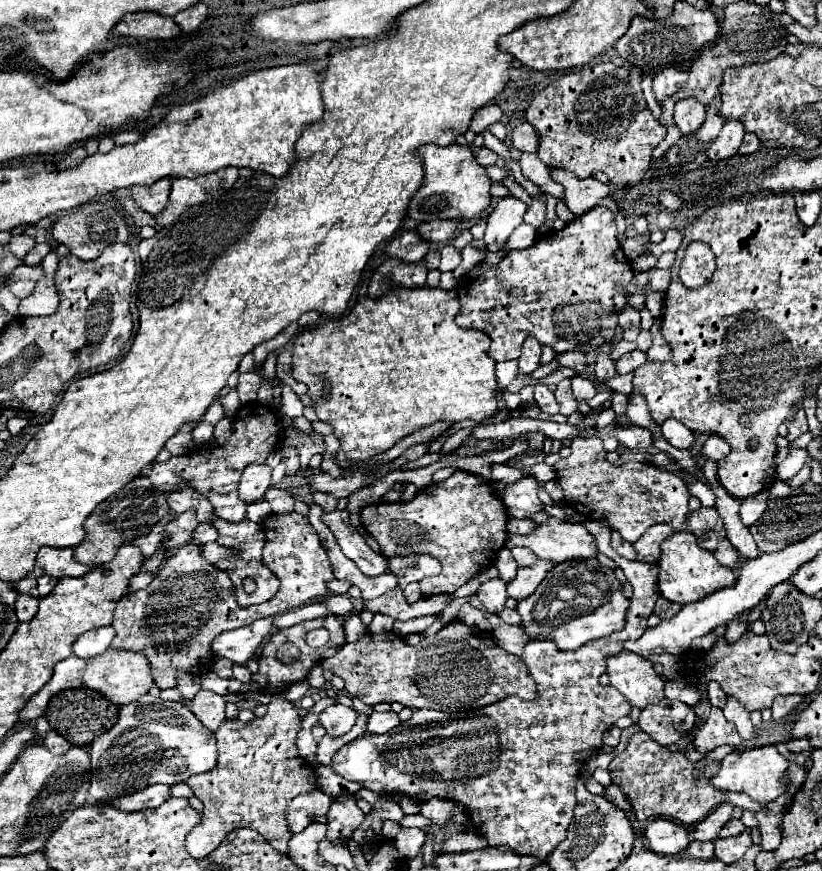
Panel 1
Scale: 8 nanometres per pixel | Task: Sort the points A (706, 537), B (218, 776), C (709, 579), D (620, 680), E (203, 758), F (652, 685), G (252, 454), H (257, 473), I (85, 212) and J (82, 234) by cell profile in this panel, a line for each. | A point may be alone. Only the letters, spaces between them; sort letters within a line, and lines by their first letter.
A
B
C
D F
E
G
H
I J

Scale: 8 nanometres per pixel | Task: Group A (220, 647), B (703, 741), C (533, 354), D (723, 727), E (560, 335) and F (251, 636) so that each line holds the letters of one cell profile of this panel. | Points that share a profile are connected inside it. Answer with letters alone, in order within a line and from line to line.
A F
B D
C
E

